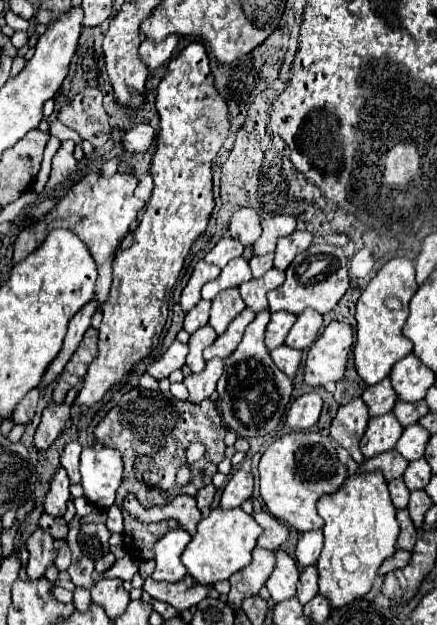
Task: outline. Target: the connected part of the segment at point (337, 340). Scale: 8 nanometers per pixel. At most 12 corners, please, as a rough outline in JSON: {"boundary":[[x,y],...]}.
{"boundary":[[330,321],[308,349],[304,383],[340,381],[352,343],[348,323]]}

